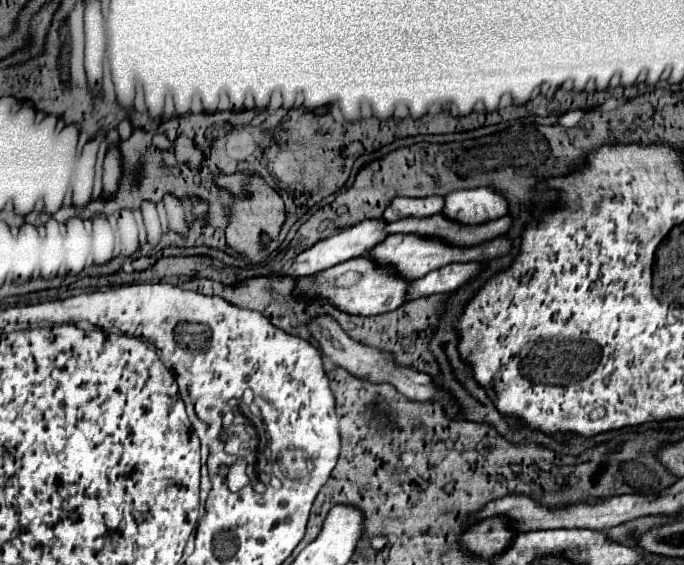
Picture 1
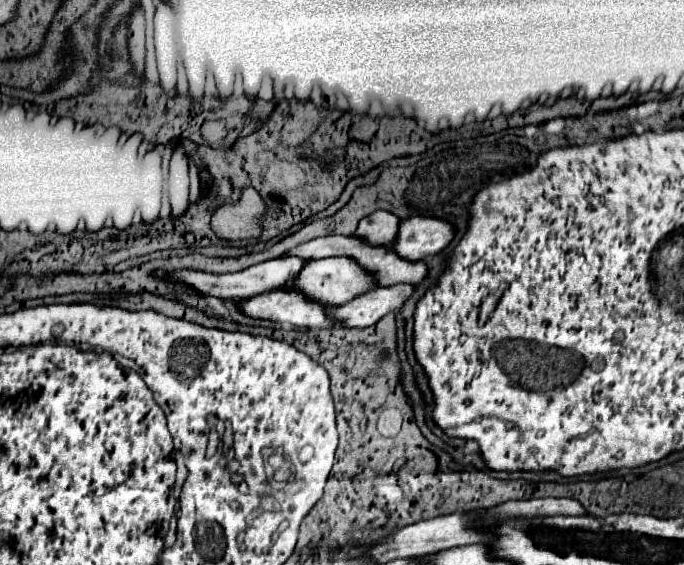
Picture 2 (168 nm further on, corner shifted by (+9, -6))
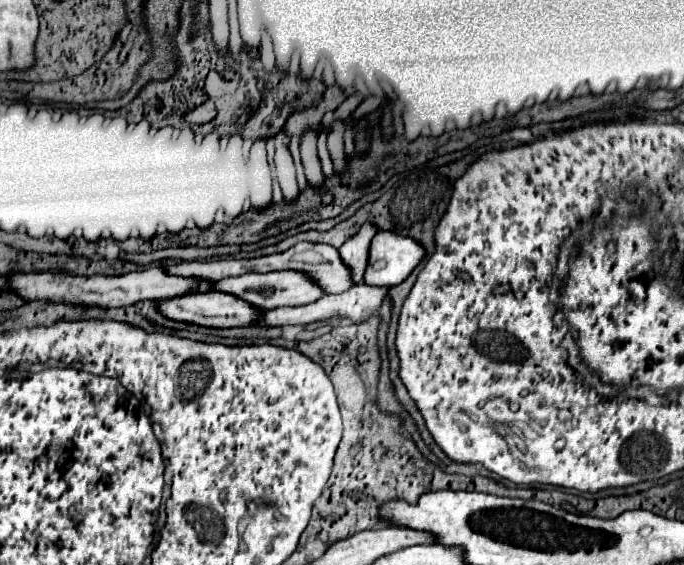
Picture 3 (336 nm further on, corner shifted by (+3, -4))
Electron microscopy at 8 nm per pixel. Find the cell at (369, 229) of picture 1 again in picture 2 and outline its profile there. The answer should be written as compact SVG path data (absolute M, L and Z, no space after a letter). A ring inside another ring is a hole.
M285 256L285 258L273 258L273 260L267 260L267 262L261 262L261 264L249 266L247 270L241 270L241 272L235 272L235 274L219 274L219 276L217 276L217 274L207 274L207 272L183 270L183 272L177 272L177 274L165 276L165 278L185 282L185 284L193 286L195 290L199 290L201 294L205 294L205 296L237 298L237 300L243 300L243 298L251 298L251 296L257 296L257 294L263 294L263 292L269 292L269 290L285 288L287 284L291 284L291 282L297 278L299 270L303 270L305 264L309 264L309 258Z

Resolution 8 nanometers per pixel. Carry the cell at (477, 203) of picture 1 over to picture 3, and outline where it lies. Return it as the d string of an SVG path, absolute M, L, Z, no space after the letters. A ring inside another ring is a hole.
M379 232L369 244L369 262L363 282L369 286L401 284L421 262L425 250L411 238Z

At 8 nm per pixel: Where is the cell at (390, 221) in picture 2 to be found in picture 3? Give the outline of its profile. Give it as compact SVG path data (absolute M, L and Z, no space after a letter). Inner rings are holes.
M363 224L363 228L339 248L339 256L341 256L343 264L347 264L347 268L351 268L351 276L355 276L355 284L359 284L363 280L369 242L375 234L377 234L377 230L371 224Z

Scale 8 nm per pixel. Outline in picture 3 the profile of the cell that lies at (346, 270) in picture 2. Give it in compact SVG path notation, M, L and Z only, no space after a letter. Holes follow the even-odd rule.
M251 272L237 278L223 278L213 284L213 290L237 296L239 300L251 304L257 310L273 310L281 306L305 306L323 296L321 288L317 288L309 276L303 276L303 272L267 272L267 274Z

